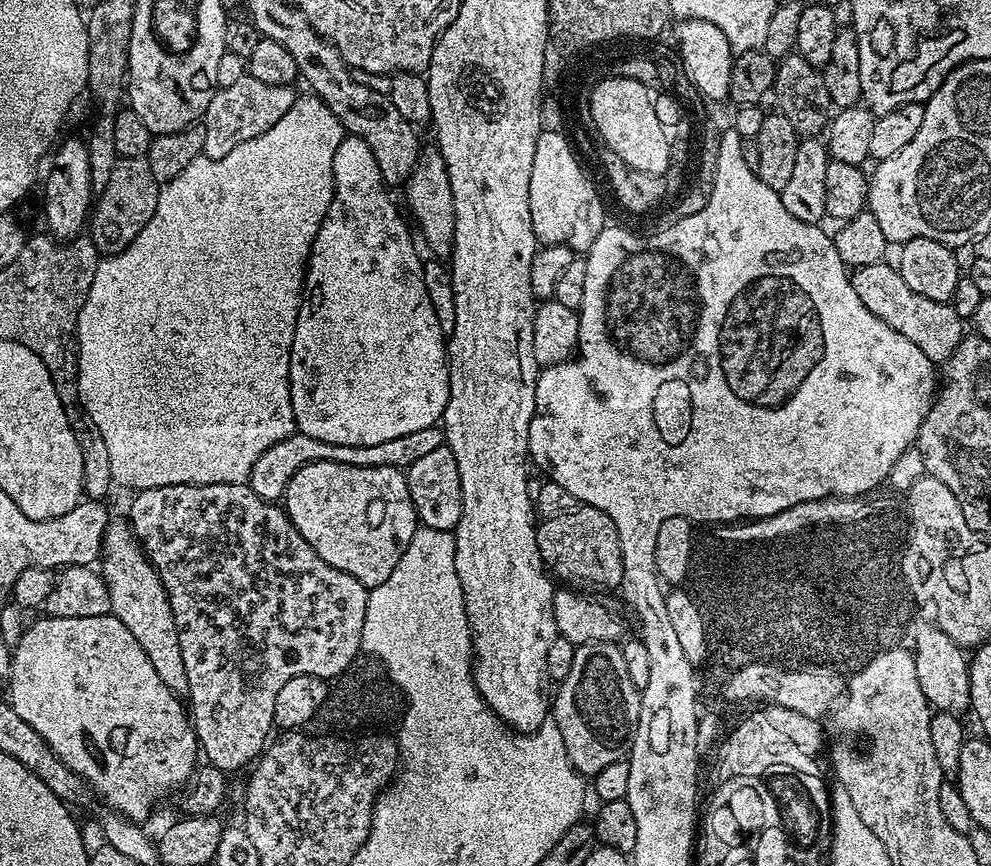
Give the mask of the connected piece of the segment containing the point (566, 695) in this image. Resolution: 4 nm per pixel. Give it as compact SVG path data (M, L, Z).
M615 643L579 645L570 674L559 681L557 688L560 689L556 696L554 692L550 712L558 730L562 730L566 754L581 776L596 777L606 766L623 761L631 753L638 726L641 689L630 682L626 658Z

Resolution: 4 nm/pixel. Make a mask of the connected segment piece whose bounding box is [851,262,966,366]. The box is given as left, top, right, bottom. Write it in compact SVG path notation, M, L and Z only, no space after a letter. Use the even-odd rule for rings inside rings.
M888 262L857 268L851 273L851 278L858 298L862 298L862 306L866 306L870 314L882 318L890 330L898 330L902 338L910 338L910 342L914 342L914 346L918 346L918 350L922 350L933 365L940 366L948 361L964 339L965 321L952 309L951 303L914 294L914 290L906 286L902 274L893 265L891 268Z

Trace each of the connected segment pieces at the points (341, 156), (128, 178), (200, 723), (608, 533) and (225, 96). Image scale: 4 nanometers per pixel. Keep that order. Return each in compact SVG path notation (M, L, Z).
M345 135L344 141L338 146L338 154L334 154L332 201L314 238L312 253L308 255L308 270L304 273L304 295L290 350L290 402L296 419L296 432L301 436L318 438L318 442L334 442L338 446L378 446L378 442L390 442L390 438L402 438L402 434L414 434L414 430L433 427L446 410L450 394L446 334L442 326L438 326L438 314L434 314L434 306L430 306L430 294L426 294L424 260L416 249L413 229L407 219L404 221L400 217L400 212L396 209L395 202L388 197L387 191L389 189L384 183L378 162L374 160L374 150L370 150L370 146L362 142L362 138Z
M125 156L113 163L108 169L108 181L99 189L86 224L90 238L101 257L116 256L126 246L130 246L134 238L138 238L142 226L150 222L158 206L160 190L161 185L156 183L154 174L150 174L150 166L145 157Z
M247 483L171 484L161 488L142 488L133 496L136 497L132 500L132 516L130 515L132 532L140 539L140 545L144 547L148 561L160 576L162 586L168 592L170 606L174 610L174 622L178 626L178 642L182 646L182 662L186 666L188 683L186 698L190 703L190 719L192 727L196 729L199 751L207 763L213 764L226 774L232 774L239 768L247 769L264 751L273 735L274 708L282 686L295 675L316 675L318 678L331 681L343 674L355 656L359 655L362 622L366 622L369 589L365 588L362 582L358 582L358 578L342 570L334 570L334 566L322 562L322 558L314 554L310 542L306 542L306 538L298 534L283 507L279 503L263 500L261 496L254 494L254 490Z
M577 506L570 514L540 520L536 541L545 569L557 581L569 580L572 584L593 584L596 588L619 589L622 578L622 546L614 522L602 510Z
M245 74L234 86L217 87L210 106L206 106L202 117L204 129L203 155L212 160L222 158L234 150L234 146L242 146L242 142L250 142L250 138L258 138L258 134L266 134L294 106L297 89L292 86L266 86L266 82L258 82L258 78Z

